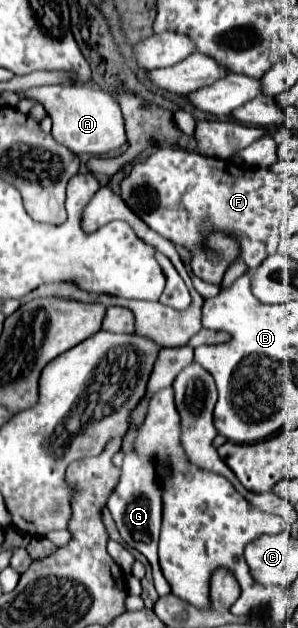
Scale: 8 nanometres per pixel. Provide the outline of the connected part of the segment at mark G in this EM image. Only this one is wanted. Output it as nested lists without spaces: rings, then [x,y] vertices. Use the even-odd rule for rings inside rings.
[[[135,429],[123,441],[123,447],[125,447],[125,461],[123,461],[123,467],[121,467],[123,473],[121,473],[121,479],[119,479],[115,491],[109,497],[107,509],[111,511],[123,541],[149,559],[149,563],[153,567],[153,579],[155,579],[157,593],[159,595],[169,595],[171,587],[165,581],[165,577],[161,573],[161,567],[159,567],[159,561],[157,561],[157,541],[159,541],[159,525],[161,525],[161,491],[159,491],[159,482],[155,466],[147,460],[139,459],[135,455],[135,451],[133,451],[133,435],[135,435]]]

